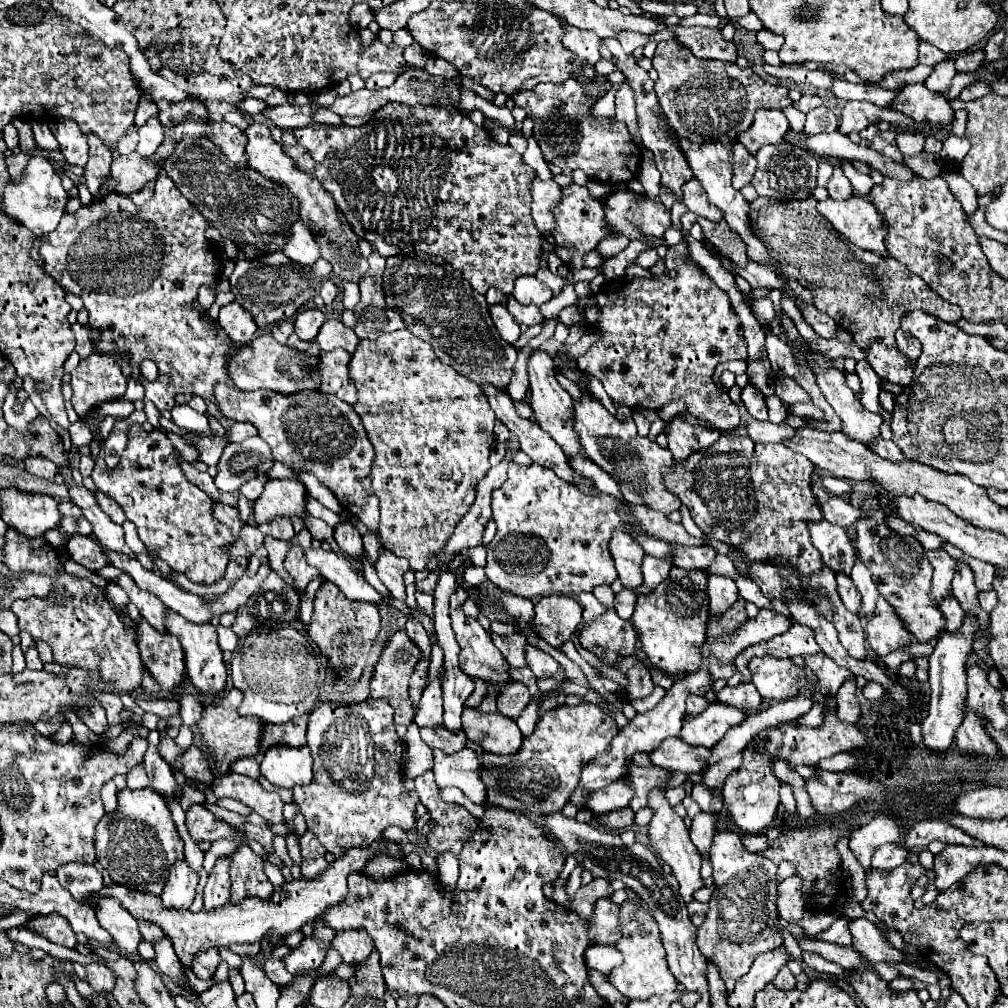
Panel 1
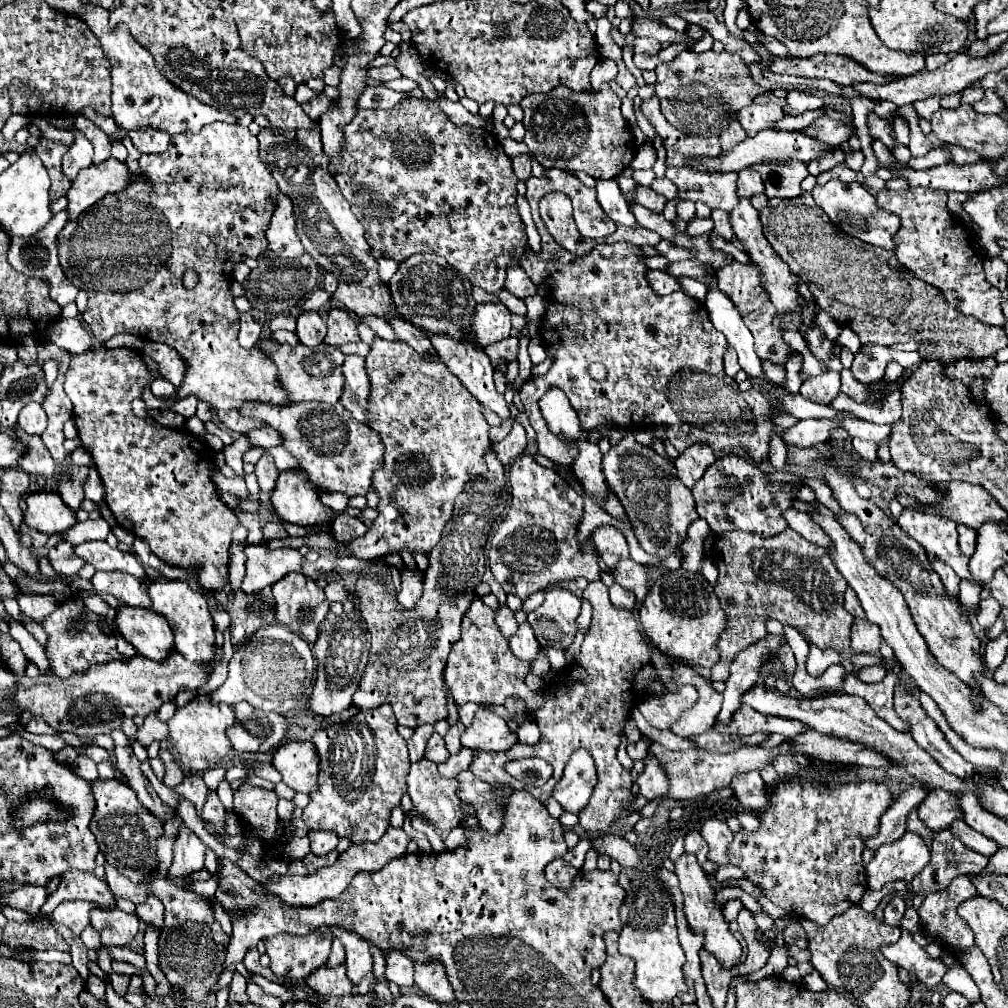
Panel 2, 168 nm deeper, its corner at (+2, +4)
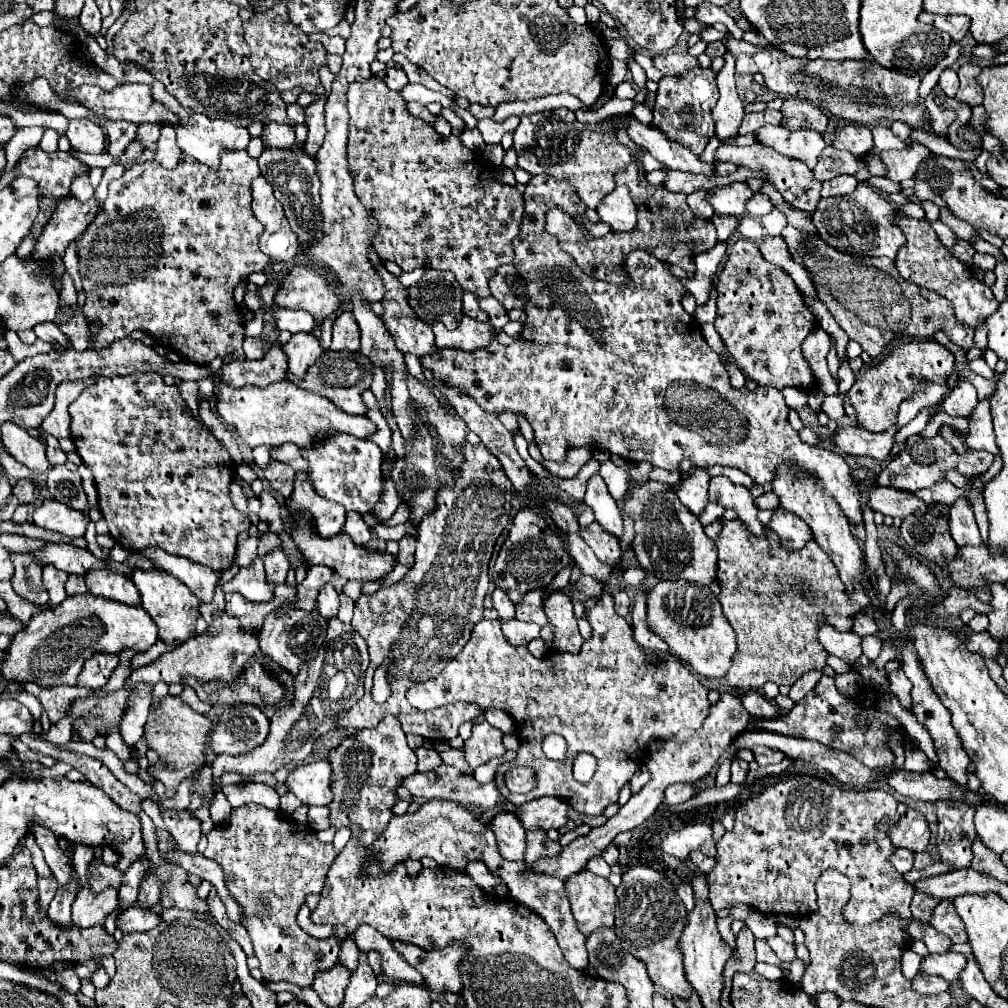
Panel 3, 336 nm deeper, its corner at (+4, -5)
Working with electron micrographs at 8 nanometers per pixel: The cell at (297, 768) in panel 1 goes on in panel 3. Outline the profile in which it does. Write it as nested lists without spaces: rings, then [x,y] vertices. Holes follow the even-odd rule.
[[[312,762],[294,768],[286,780],[288,790],[306,806],[328,806],[332,802],[332,766],[330,762]]]

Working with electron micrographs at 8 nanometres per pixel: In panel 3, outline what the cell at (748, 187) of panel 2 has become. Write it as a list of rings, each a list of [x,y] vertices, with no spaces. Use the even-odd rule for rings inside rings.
[[[756,192],[748,202],[746,202],[746,212],[752,216],[752,218],[760,218],[764,214],[770,214],[770,210],[774,210],[770,198],[762,192]]]

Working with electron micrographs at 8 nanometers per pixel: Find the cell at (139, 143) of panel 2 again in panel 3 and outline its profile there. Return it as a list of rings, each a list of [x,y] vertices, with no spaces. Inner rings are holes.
[[[164,126],[162,134],[158,138],[158,152],[156,152],[156,162],[160,162],[164,168],[174,168],[178,162],[182,162],[184,152],[176,144],[176,134],[172,126]]]

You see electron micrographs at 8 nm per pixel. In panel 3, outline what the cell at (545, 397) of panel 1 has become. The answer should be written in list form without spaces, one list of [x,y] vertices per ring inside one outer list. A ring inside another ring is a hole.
[[[600,476],[590,478],[584,502],[588,506],[592,506],[598,524],[606,532],[614,534],[616,538],[622,538],[622,510],[618,508],[618,504],[610,496],[610,492],[608,492],[608,488]]]

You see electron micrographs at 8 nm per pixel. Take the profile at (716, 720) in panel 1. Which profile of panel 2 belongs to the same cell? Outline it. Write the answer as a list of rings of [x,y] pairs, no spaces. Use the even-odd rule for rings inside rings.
[[[740,705],[740,709],[732,715],[732,721],[716,723],[714,729],[722,735],[732,735],[732,737],[748,737],[758,731],[766,733],[766,715],[756,713],[752,707]]]

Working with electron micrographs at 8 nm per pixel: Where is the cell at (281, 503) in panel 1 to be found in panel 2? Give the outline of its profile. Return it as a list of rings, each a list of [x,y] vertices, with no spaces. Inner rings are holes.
[[[284,471],[284,473],[280,473],[280,477],[276,481],[276,489],[270,495],[270,503],[272,503],[274,513],[286,523],[294,523],[294,525],[326,523],[326,521],[330,521],[330,511],[332,509],[320,503],[320,499],[318,499],[320,491],[322,489],[316,487],[304,471]]]

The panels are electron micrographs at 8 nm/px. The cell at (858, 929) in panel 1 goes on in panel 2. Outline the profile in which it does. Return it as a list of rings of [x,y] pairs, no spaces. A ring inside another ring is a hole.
[[[908,931],[902,933],[900,941],[880,945],[880,953],[898,967],[904,967],[910,973],[914,973],[918,981],[930,989],[934,989],[946,973],[946,965],[940,959],[928,957],[924,949],[912,941],[912,935]]]

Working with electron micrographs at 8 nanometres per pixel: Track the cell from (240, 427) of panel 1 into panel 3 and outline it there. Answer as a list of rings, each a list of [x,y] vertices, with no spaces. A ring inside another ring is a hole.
[[[284,444],[280,448],[274,448],[272,458],[278,460],[278,462],[284,462],[288,466],[292,466],[294,470],[306,472],[306,460],[302,458],[302,452],[300,452],[300,448],[296,444]]]

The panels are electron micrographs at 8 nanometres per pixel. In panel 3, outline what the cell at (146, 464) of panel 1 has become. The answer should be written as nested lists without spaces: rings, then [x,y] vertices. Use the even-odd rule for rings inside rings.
[[[160,374],[98,378],[70,404],[70,416],[72,442],[94,474],[102,516],[108,522],[110,536],[120,546],[140,552],[154,544],[168,554],[184,556],[212,570],[232,566],[236,538],[250,528],[248,516],[238,512],[230,498],[234,464],[214,434],[190,414],[176,384],[168,386]]]

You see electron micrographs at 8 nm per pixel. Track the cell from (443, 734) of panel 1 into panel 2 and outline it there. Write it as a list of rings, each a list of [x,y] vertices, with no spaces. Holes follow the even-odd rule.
[[[434,732],[428,740],[424,757],[434,763],[444,763],[450,757],[444,739],[438,733]]]

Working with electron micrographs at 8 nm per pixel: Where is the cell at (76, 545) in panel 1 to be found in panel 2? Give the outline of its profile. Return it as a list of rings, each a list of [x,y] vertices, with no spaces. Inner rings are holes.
[[[60,541],[56,547],[50,549],[48,561],[56,573],[74,575],[86,565],[86,561],[82,557],[76,557],[76,553],[72,553],[72,549],[74,549],[74,545],[68,541]]]

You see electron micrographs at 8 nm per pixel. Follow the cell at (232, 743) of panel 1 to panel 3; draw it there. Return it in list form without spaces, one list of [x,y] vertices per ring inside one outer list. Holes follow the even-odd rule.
[[[168,694],[158,700],[158,704],[150,708],[148,722],[144,726],[148,750],[154,750],[158,754],[158,762],[148,766],[148,774],[164,782],[166,788],[178,786],[186,776],[196,772],[206,762],[206,748],[212,726],[214,724],[206,716],[194,712],[186,702],[182,702],[180,696]]]

